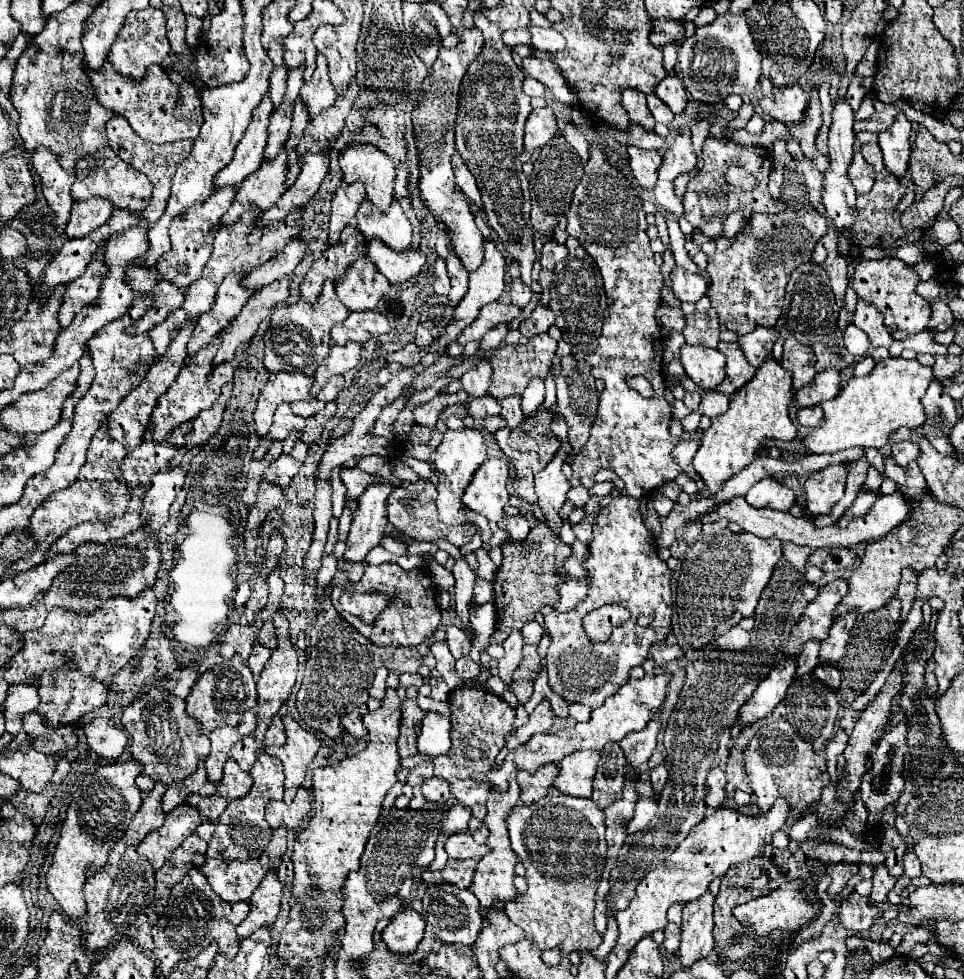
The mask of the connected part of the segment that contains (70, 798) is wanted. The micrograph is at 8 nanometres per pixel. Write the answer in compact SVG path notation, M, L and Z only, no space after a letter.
M124 760L122 764L112 766L94 764L94 768L90 768L90 762L86 764L86 770L78 770L80 764L74 762L74 770L70 770L64 778L60 790L48 806L44 820L44 824L58 824L62 834L60 842L54 848L53 862L46 875L47 888L54 894L54 898L58 898L62 910L71 918L78 918L86 913L82 894L82 886L86 882L86 868L90 864L96 868L102 868L106 864L108 852L124 836L132 816L142 804L142 792L132 782L134 776L142 770L140 762Z

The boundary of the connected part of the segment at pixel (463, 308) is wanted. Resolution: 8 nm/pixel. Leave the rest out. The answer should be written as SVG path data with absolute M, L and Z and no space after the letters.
M484 242L484 250L486 250L484 262L482 262L482 266L480 266L478 270L470 272L470 288L468 288L466 296L460 300L460 304L456 306L452 322L448 322L448 326L444 328L444 332L442 332L436 340L432 340L432 344L430 344L430 350L436 352L436 354L442 354L442 352L446 354L450 342L456 342L458 334L460 334L470 322L476 320L480 308L482 308L484 304L490 304L490 302L494 302L494 300L498 300L500 294L502 294L502 290L504 290L504 268L506 268L504 256L498 252L498 248L496 248L494 242Z

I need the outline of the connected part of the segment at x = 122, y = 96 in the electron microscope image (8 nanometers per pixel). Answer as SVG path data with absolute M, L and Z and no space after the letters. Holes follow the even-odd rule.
M106 60L100 70L90 70L84 66L84 72L88 74L92 88L96 90L96 98L106 110L124 116L134 132L152 144L166 144L176 140L194 140L202 126L202 102L198 98L198 90L190 86L190 82L174 84L164 70L160 70L158 64L152 64L142 80L134 80L130 76L124 76L110 66ZM182 96L182 102L178 104L178 98Z

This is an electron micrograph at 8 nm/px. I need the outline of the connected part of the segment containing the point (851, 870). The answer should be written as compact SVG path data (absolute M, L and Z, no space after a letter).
M838 862L838 864L826 864L826 874L832 878L832 884L828 886L828 896L836 898L846 882L858 874L858 864L846 864L846 862Z

